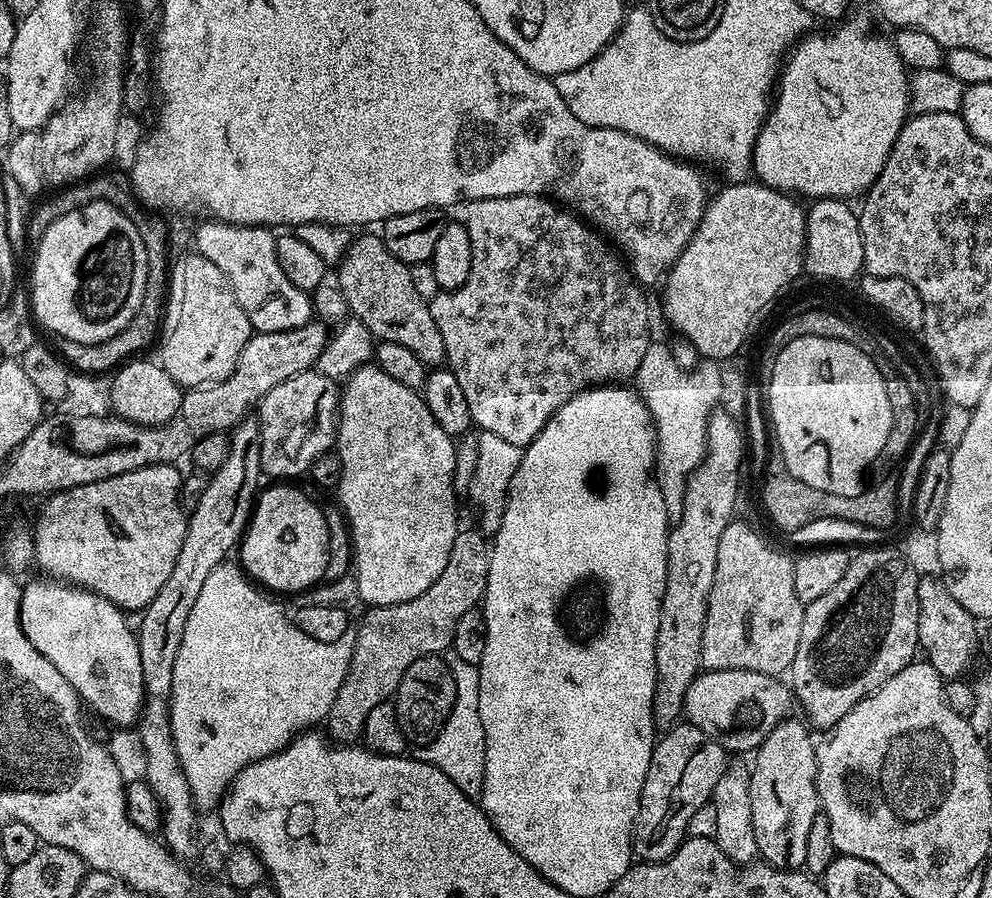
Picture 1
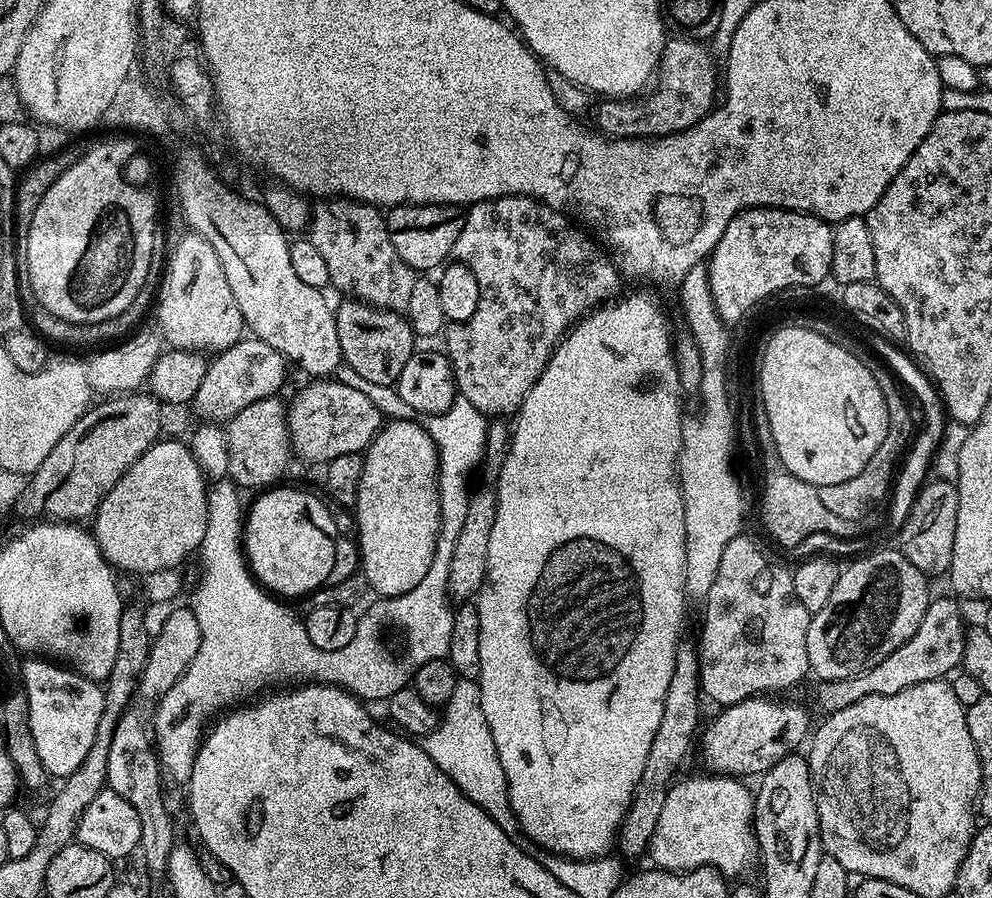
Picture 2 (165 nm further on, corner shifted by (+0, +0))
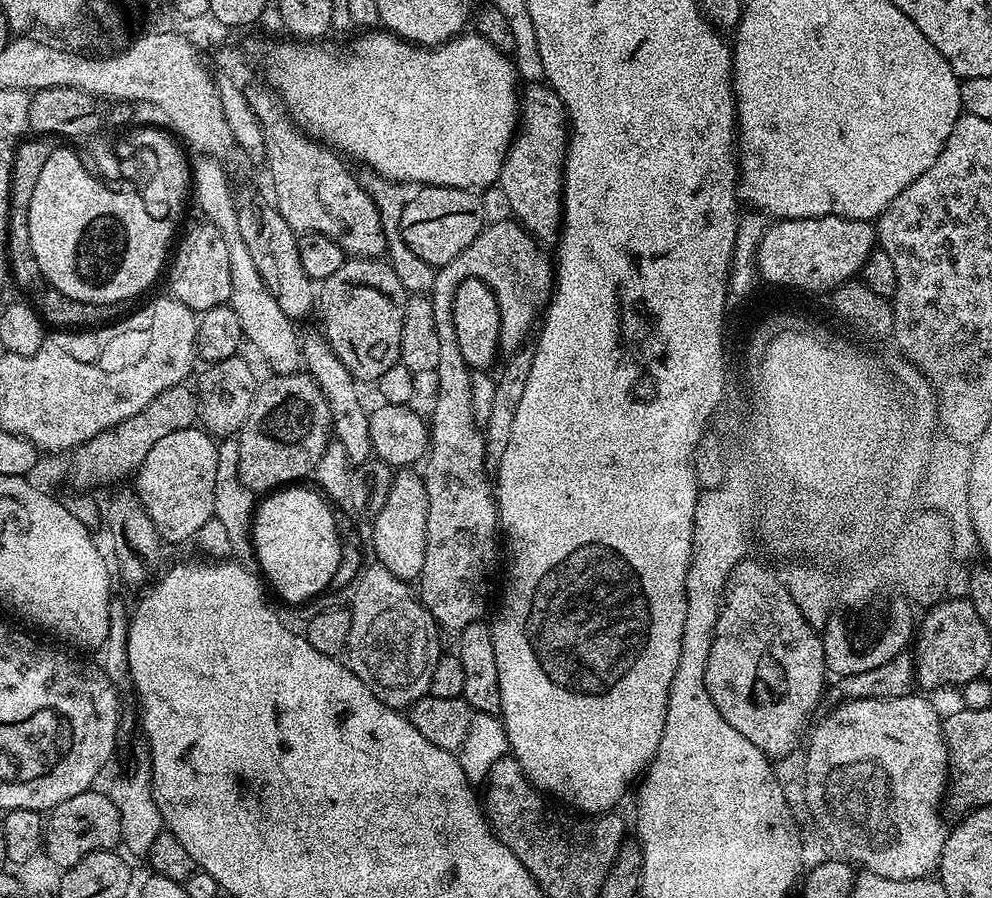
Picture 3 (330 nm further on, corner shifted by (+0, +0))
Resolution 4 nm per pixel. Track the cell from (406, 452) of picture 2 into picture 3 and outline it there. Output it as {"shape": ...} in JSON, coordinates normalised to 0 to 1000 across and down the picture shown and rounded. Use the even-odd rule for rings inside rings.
{"shape":[[[403,523],[395,531],[393,550],[389,550],[389,563],[381,568],[381,572],[374,580],[375,584],[375,610],[379,614],[378,622],[389,635],[393,635],[403,646],[412,648],[422,647],[425,639],[425,626],[429,626],[429,572],[431,560],[429,559],[429,541],[427,531],[419,523]]]}

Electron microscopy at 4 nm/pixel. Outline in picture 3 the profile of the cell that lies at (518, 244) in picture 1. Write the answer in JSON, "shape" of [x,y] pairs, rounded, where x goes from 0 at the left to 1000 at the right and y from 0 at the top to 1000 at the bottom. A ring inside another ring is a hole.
{"shape":[[[511,243],[489,251],[482,265],[466,278],[457,291],[441,300],[432,329],[442,350],[453,346],[461,318],[468,312],[484,312],[495,323],[503,341],[504,385],[516,393],[529,384],[532,372],[539,366],[547,345],[555,334],[559,317],[558,292],[543,268],[521,246]]]}

